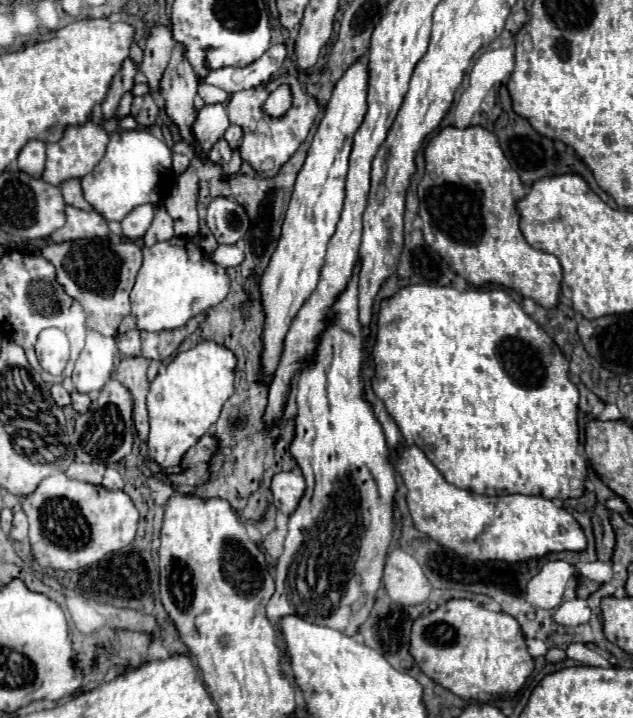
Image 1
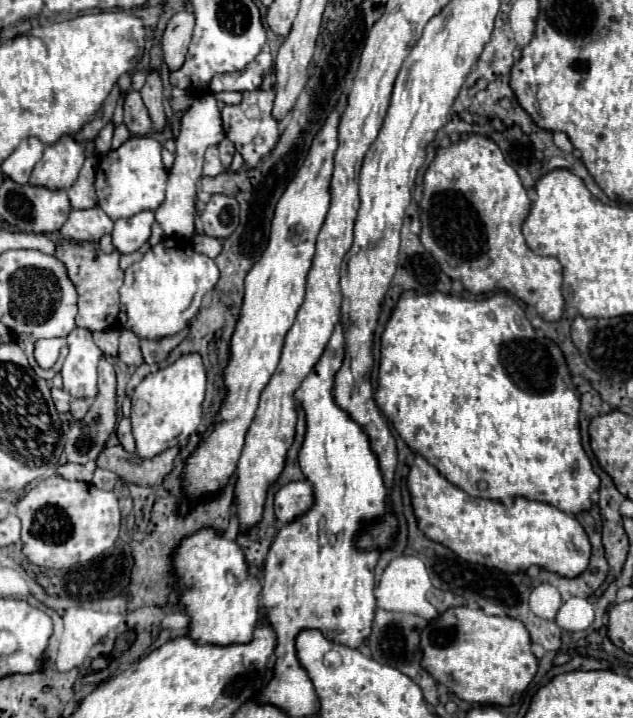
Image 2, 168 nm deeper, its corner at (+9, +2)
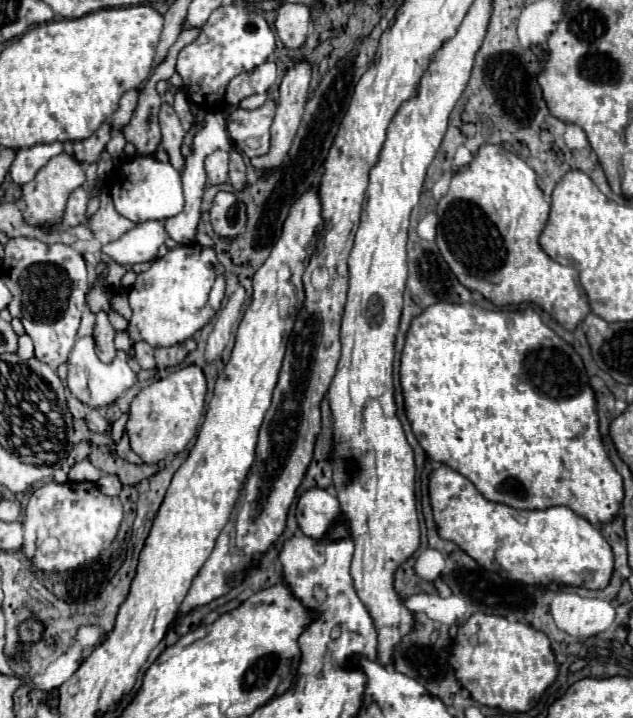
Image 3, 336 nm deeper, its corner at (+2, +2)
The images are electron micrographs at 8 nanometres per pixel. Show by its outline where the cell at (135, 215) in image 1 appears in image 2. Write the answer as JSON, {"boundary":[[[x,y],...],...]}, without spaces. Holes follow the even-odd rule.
{"boundary":[[[151,211],[137,213],[131,219],[119,219],[115,221],[115,229],[111,233],[113,237],[113,247],[121,253],[133,253],[139,251],[143,243],[149,241],[151,235],[151,225],[155,223],[155,215]]]}

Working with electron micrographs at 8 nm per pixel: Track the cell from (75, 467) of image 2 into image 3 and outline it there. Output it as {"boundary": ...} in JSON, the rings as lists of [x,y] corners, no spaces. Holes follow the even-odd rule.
{"boundary":[[[84,459],[70,469],[68,481],[92,481],[92,483],[96,483],[100,479],[100,475],[102,473],[88,459]]]}

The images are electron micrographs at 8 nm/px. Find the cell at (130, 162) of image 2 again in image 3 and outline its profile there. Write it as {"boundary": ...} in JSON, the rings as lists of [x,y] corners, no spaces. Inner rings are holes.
{"boundary":[[[152,153],[150,157],[130,157],[124,163],[116,165],[108,177],[108,193],[114,201],[116,211],[130,219],[132,223],[150,221],[150,219],[168,219],[182,211],[184,197],[182,197],[182,181],[180,171],[174,169],[170,163],[158,161]]]}

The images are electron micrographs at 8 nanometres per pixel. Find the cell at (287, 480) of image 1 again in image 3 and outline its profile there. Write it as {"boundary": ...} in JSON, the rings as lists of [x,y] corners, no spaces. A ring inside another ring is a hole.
{"boundary":[[[308,489],[296,503],[298,527],[304,535],[312,539],[324,537],[336,517],[344,517],[344,513],[336,495],[326,489]]]}

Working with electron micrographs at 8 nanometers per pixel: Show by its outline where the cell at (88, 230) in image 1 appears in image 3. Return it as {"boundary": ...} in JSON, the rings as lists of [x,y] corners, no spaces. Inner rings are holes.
{"boundary":[[[102,191],[100,201],[102,201],[102,203],[100,203],[100,209],[88,219],[86,225],[90,227],[92,235],[94,235],[102,245],[106,245],[106,243],[116,241],[116,239],[118,239],[122,233],[126,233],[128,229],[132,229],[134,223],[116,213],[116,209],[114,209],[114,205],[112,205],[112,199],[110,199],[110,195],[108,195],[106,191]]]}

